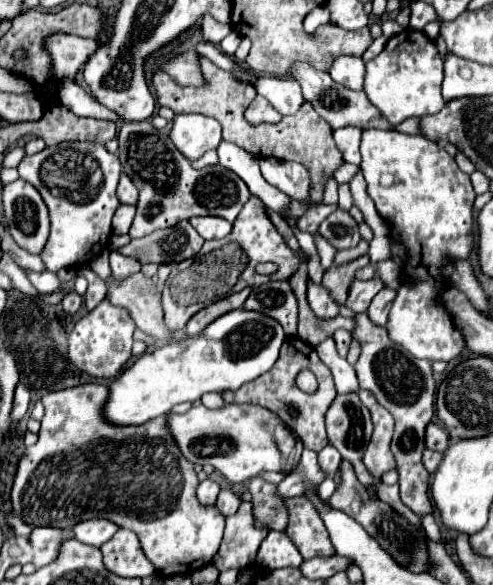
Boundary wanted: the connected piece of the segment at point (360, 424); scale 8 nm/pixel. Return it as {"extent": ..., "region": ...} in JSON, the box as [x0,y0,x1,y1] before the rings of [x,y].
{"extent":[325,394,375,484],"region":[[[337,394],[335,400],[331,402],[327,414],[325,414],[325,426],[327,426],[327,438],[329,444],[335,446],[339,450],[339,454],[349,460],[355,466],[355,474],[359,478],[361,484],[373,484],[375,478],[371,478],[371,474],[365,470],[365,466],[361,464],[361,456],[363,456],[363,448],[367,446],[371,432],[373,432],[373,424],[369,418],[369,410],[363,406],[363,402],[359,400],[359,394]]]}

